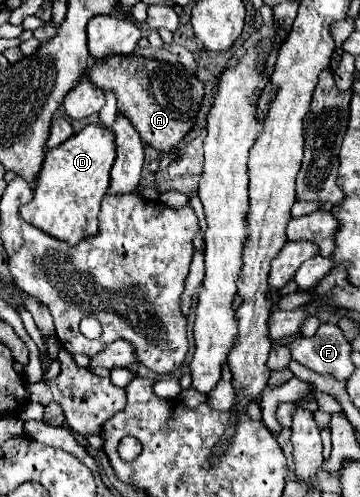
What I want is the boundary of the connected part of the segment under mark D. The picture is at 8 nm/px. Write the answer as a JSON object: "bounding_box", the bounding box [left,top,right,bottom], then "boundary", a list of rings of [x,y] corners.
{"bounding_box":[19,124,115,246],"boundary":[[[89,124],[63,144],[47,148],[43,166],[37,174],[33,200],[19,208],[21,218],[45,234],[67,242],[69,246],[75,246],[95,234],[99,204],[109,188],[109,170],[113,160],[115,142],[111,130],[105,126]]]}

